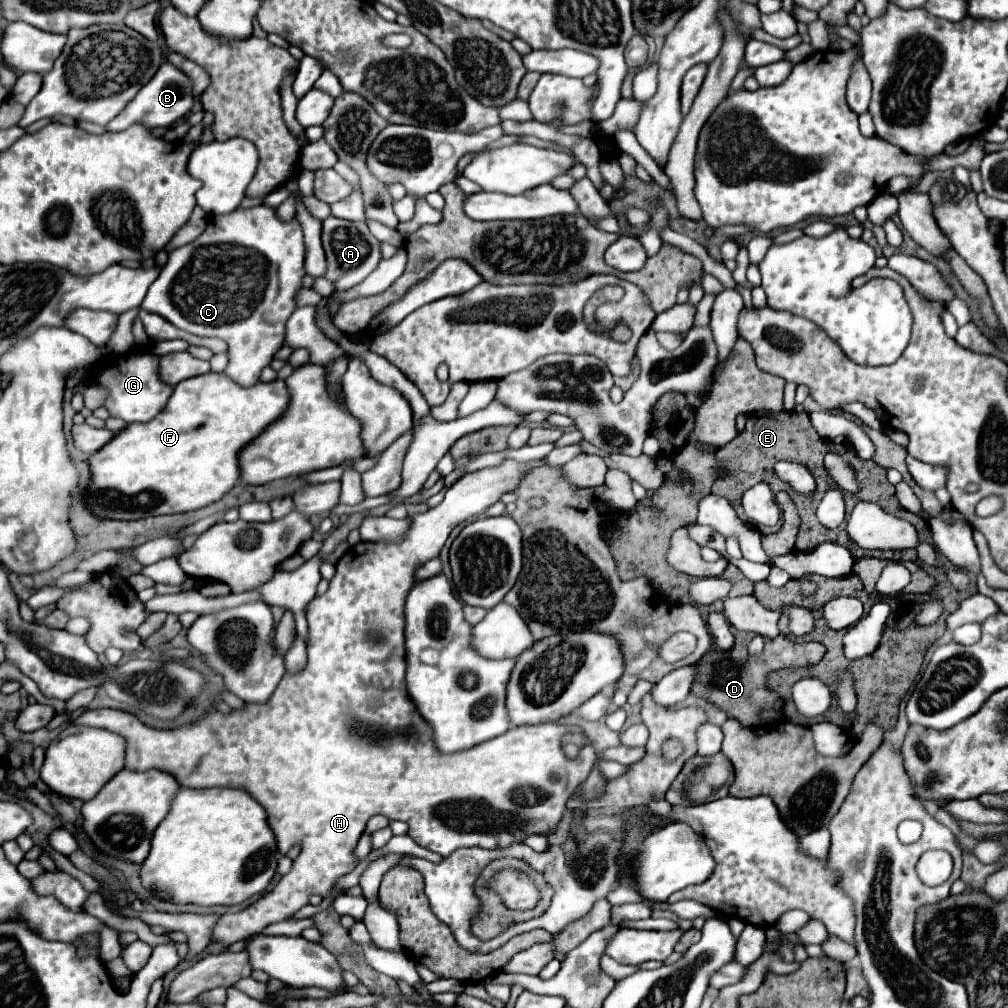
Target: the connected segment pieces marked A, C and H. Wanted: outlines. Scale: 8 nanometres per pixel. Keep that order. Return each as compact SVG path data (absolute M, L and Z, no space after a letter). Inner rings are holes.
M328 217L322 221L322 247L328 259L326 279L336 285L336 291L348 291L350 287L362 283L380 263L380 243L370 233L364 221L344 221L338 217Z
M258 205L258 209L238 209L232 215L216 215L210 217L206 231L192 243L178 247L176 251L172 251L168 255L168 263L162 267L158 279L150 285L144 301L142 301L142 309L150 311L150 313L158 313L160 317L168 319L170 323L174 323L178 329L184 329L192 335L210 335L210 337L218 337L222 341L228 343L228 367L226 367L226 375L236 381L238 385L250 387L254 383L258 383L260 379L260 371L270 365L270 361L274 359L274 353L284 345L284 335L286 335L286 321L288 317L294 313L296 309L296 295L302 289L302 277L306 275L304 271L304 241L302 241L302 227L298 223L298 219L294 217L292 221L280 221L276 215L274 207L266 207L266 205Z
M504 459L500 465L496 467L486 467L486 469L480 469L480 471L474 471L474 473L468 473L468 475L462 475L454 485L450 485L446 489L446 495L442 499L442 503L434 509L428 509L426 513L420 513L420 515L414 515L412 517L412 529L408 531L406 539L402 543L396 543L396 545L388 545L388 543L358 543L354 547L350 547L344 557L336 563L336 575L334 579L330 581L330 587L324 595L318 595L312 599L312 603L308 605L308 613L306 613L306 619L308 619L308 643L306 643L306 653L308 653L308 663L306 667L300 671L300 673L286 673L280 681L280 685L276 687L276 691L272 693L272 697L268 699L268 703L246 703L244 709L232 709L228 715L220 713L218 709L212 709L210 713L202 715L196 723L192 725L184 725L184 727L178 727L178 729L154 729L154 727L148 727L144 725L136 715L128 713L128 711L120 711L120 709L92 709L92 711L86 711L84 715L80 715L78 719L74 719L74 723L78 725L90 725L90 727L100 727L100 729L108 729L108 731L114 731L118 735L124 735L126 741L128 741L128 751L126 751L126 767L132 769L132 771L148 771L148 769L162 769L162 771L168 771L172 775L176 775L178 783L182 787L194 787L194 789L202 789L202 787L242 787L246 789L264 809L266 809L266 815L268 815L268 823L276 835L276 841L278 841L278 852L284 856L288 853L291 847L294 845L300 845L302 847L302 853L300 857L294 861L292 865L292 871L288 875L282 877L282 881L270 891L266 893L264 897L260 897L252 907L240 911L240 913L226 913L222 915L214 929L212 929L212 937L210 937L210 945L212 943L220 943L220 945L232 945L248 935L254 935L254 933L260 933L266 925L272 925L272 923L278 923L278 921L284 921L288 917L292 917L298 909L306 907L308 905L308 899L310 895L320 895L320 897L328 897L330 891L334 889L336 881L344 875L348 875L358 859L354 855L354 847L360 839L360 835L364 833L366 829L366 823L370 817L374 815L386 815L388 819L398 819L398 821L404 821L410 825L410 835L412 839L442 855L442 857L448 857L452 851L460 849L460 847L482 847L482 849L496 849L496 847L506 847L510 843L520 843L526 835L530 833L544 833L544 835L550 835L558 821L562 819L564 811L566 811L566 801L568 797L572 795L572 791L582 785L592 769L592 761L594 761L594 747L588 743L586 747L580 749L580 755L576 759L568 759L564 753L562 753L562 745L560 745L560 739L564 733L568 731L578 731L582 733L580 727L564 727L564 725L558 725L558 723L538 723L538 725L520 725L520 727L512 727L508 729L504 735L500 737L494 737L490 741L484 741L476 747L470 747L470 749L464 749L464 751L456 751L456 753L440 753L436 743L426 743L428 735L430 735L430 725L428 721L422 719L422 715L418 713L416 705L412 703L408 691L406 691L406 647L404 647L404 627L406 627L406 619L404 619L404 603L406 603L406 597L410 593L410 589L416 585L416 579L414 579L414 573L420 565L424 565L426 561L434 559L440 555L440 549L444 547L450 531L462 523L462 521L470 521L472 517L480 517L488 507L492 507L494 503L500 501L500 497L504 493L512 493L520 481L524 479L526 473L530 473L532 469L544 465L542 459L536 459L536 461L528 461L528 463L520 463L520 461L514 461L514 459ZM210 715L218 715L218 727L212 723Z

